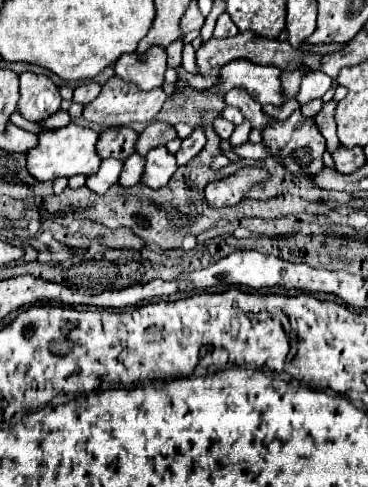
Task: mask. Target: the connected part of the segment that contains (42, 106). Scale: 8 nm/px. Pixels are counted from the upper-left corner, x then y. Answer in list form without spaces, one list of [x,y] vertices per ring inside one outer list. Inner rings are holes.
[[[25,71],[19,75],[21,99],[17,111],[29,121],[43,121],[59,111],[61,95],[59,87],[45,75]]]

